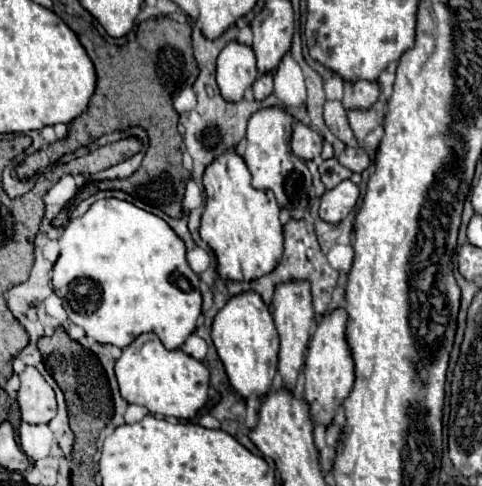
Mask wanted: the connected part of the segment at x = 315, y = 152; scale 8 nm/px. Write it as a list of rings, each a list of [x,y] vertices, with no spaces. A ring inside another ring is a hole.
[[[296,123],[292,133],[292,153],[300,159],[320,159],[322,153],[322,137],[308,125]]]

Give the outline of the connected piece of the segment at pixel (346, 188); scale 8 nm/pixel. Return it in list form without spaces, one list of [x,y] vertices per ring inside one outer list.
[[[344,179],[334,189],[328,189],[322,195],[320,217],[328,223],[340,223],[354,209],[358,195],[360,195],[358,185],[352,183],[350,179]]]

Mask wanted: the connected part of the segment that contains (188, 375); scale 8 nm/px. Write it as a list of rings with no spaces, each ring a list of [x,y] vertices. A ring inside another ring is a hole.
[[[142,333],[116,361],[120,393],[128,403],[146,407],[152,415],[192,419],[208,401],[208,369],[180,349],[168,351],[154,333]]]

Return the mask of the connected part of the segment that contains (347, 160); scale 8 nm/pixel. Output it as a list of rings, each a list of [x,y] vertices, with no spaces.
[[[346,147],[340,155],[338,155],[338,161],[348,167],[350,171],[356,171],[356,173],[362,173],[368,165],[370,165],[370,159],[366,155],[364,149],[354,149],[354,147]]]

